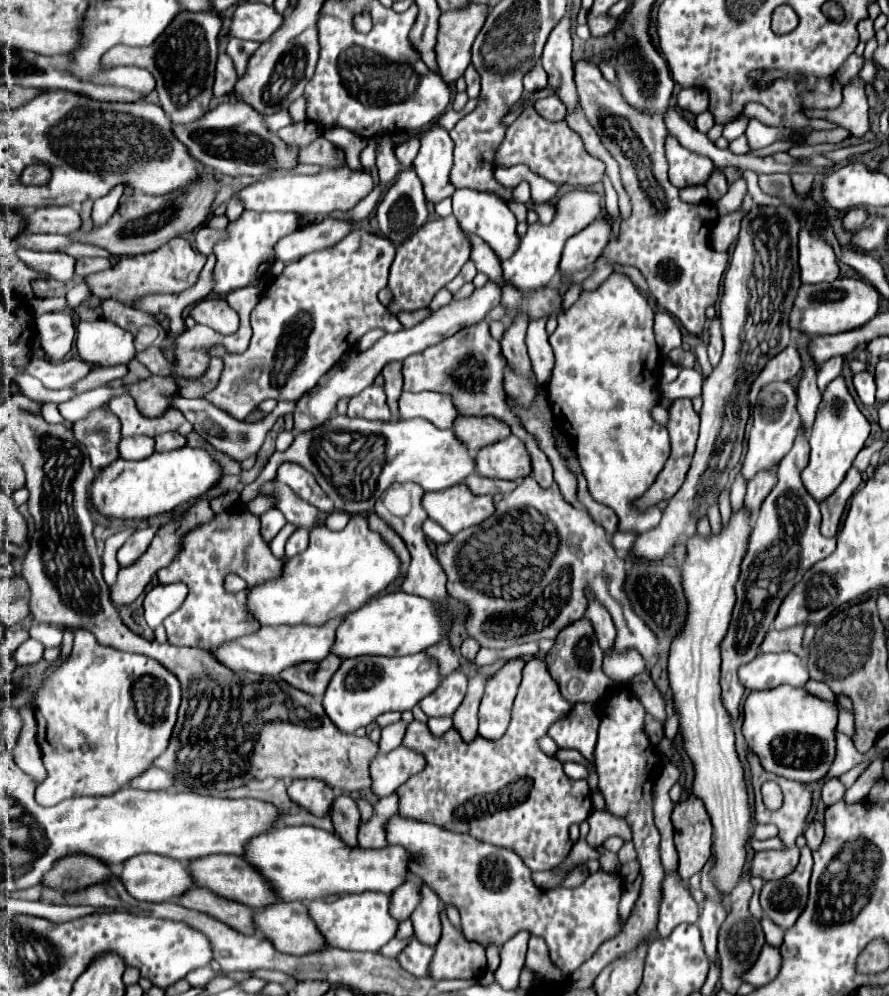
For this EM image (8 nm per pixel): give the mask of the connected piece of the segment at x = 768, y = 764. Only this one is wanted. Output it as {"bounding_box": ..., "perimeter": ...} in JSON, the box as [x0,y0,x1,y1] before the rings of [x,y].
{"bounding_box":[742,686,838,784],"perimeter":[[[778,686],[750,692],[744,702],[742,734],[748,748],[764,762],[764,770],[788,780],[814,784],[828,774],[836,760],[836,726],[838,708],[830,700],[812,696],[804,688]]]}

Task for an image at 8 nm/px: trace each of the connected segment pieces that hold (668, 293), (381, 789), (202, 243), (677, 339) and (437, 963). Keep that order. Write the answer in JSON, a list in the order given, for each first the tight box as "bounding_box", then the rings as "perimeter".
[{"bounding_box":[574,60,728,336],"perimeter":[[[580,60],[574,66],[574,80],[576,80],[576,88],[578,88],[578,98],[580,104],[586,112],[586,118],[590,120],[590,124],[594,126],[594,130],[602,130],[600,136],[604,140],[604,144],[608,146],[610,142],[610,154],[618,156],[618,164],[620,164],[620,174],[622,174],[622,182],[626,192],[632,198],[632,216],[628,220],[624,220],[620,224],[620,234],[616,240],[612,240],[602,256],[596,260],[594,264],[594,274],[582,284],[584,290],[594,290],[600,282],[604,282],[610,274],[612,274],[612,264],[628,264],[634,266],[642,272],[642,276],[646,278],[648,286],[650,286],[650,294],[656,298],[656,304],[664,310],[668,310],[672,316],[676,316],[680,320],[680,324],[694,336],[698,336],[704,330],[704,322],[706,322],[706,308],[714,306],[718,302],[718,290],[720,290],[720,278],[728,266],[728,254],[724,252],[716,252],[710,246],[710,230],[712,224],[716,224],[718,216],[716,216],[716,208],[700,202],[700,204],[688,204],[682,202],[678,198],[678,188],[672,186],[670,178],[668,178],[668,162],[664,156],[664,138],[666,138],[666,126],[660,114],[644,114],[642,110],[636,110],[634,106],[628,106],[628,102],[624,102],[624,96],[620,94],[620,90],[606,82],[604,76],[600,74],[598,66],[586,60]]]},{"bounding_box":[370,746,424,798],"perimeter":[[[404,746],[388,754],[378,754],[370,764],[372,792],[378,798],[392,794],[398,786],[402,786],[410,776],[418,774],[424,768],[424,758]]]},{"bounding_box":[194,226,226,256],"perimeter":[[[200,226],[196,230],[196,236],[194,236],[196,238],[196,250],[202,252],[204,256],[208,256],[208,254],[212,254],[214,242],[224,238],[224,236],[226,236],[226,230],[212,230],[208,226]]]},{"bounding_box":[656,312,682,350],"perimeter":[[[656,312],[656,342],[660,350],[674,350],[682,346],[682,334],[676,320],[668,312]]]},{"bounding_box":[430,912,486,980],"perimeter":[[[442,912],[442,938],[436,944],[436,954],[430,964],[430,976],[434,980],[450,978],[474,978],[486,970],[484,948],[466,940],[464,934],[452,926]]]}]

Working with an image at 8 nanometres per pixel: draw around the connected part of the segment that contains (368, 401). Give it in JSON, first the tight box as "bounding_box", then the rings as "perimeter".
{"bounding_box":[348,386,392,420],"perimeter":[[[370,386],[360,392],[360,396],[354,396],[348,404],[348,416],[362,416],[366,420],[392,420],[390,408],[386,404],[386,394],[382,386]]]}

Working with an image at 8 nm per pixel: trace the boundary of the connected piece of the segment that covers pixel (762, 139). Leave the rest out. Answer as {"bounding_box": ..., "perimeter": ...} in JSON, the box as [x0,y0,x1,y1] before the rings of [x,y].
{"bounding_box":[746,118,782,150],"perimeter":[[[750,118],[750,124],[746,128],[746,136],[748,136],[748,142],[750,142],[752,150],[764,148],[764,146],[776,142],[780,132],[782,132],[782,128],[768,128],[758,118]]]}

